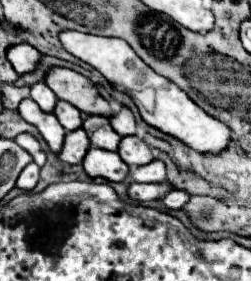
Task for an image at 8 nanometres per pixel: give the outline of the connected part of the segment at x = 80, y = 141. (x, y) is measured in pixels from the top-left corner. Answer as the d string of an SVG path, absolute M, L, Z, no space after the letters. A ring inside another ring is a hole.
M78 128L78 130L66 134L64 146L62 146L58 158L64 160L64 162L68 162L68 164L78 164L78 162L82 162L82 158L84 158L84 154L86 154L88 148L90 148L88 136L86 136L84 128Z

